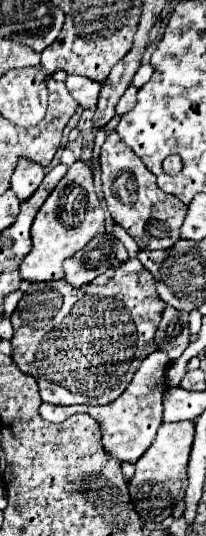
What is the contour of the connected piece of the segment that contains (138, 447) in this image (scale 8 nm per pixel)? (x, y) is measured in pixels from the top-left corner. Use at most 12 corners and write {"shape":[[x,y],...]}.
{"shape":[[154,351],[116,401],[60,407],[46,421],[84,411],[100,425],[102,449],[136,463],[162,425],[170,357]]}

